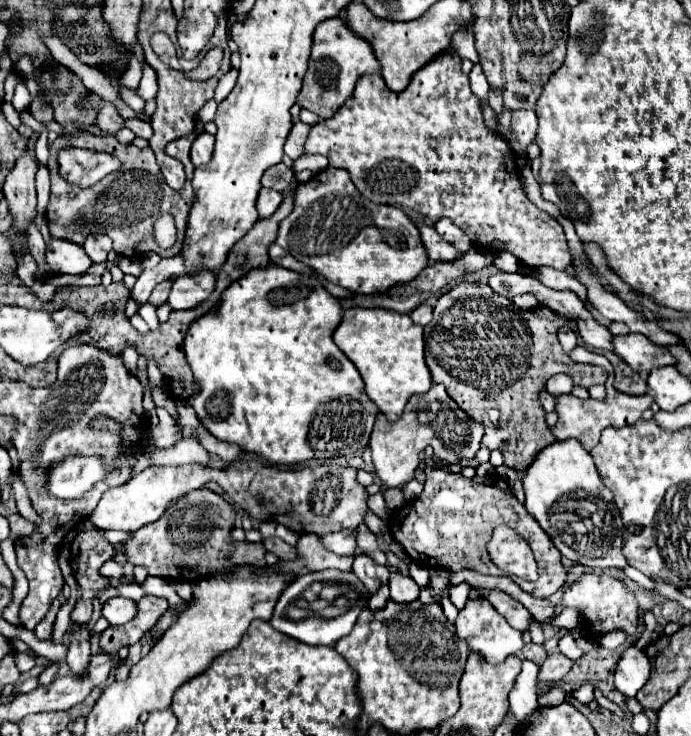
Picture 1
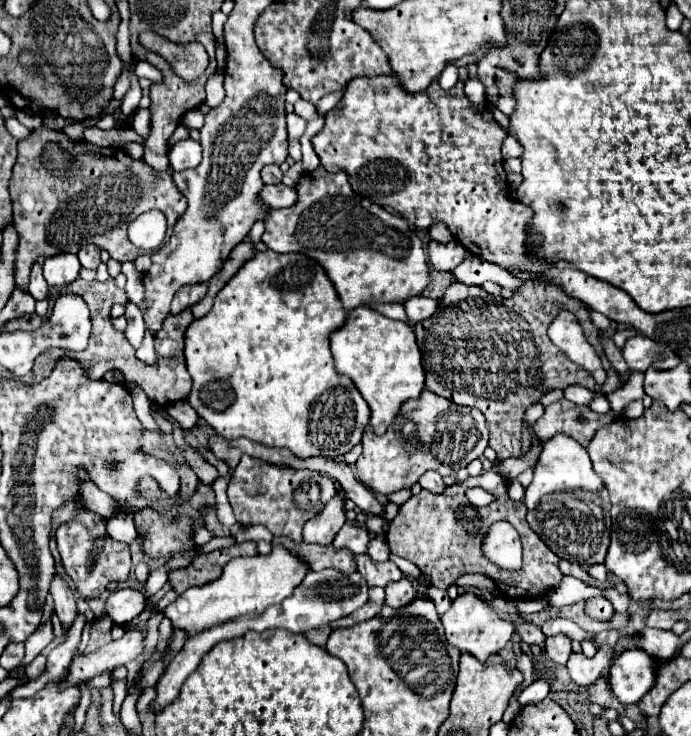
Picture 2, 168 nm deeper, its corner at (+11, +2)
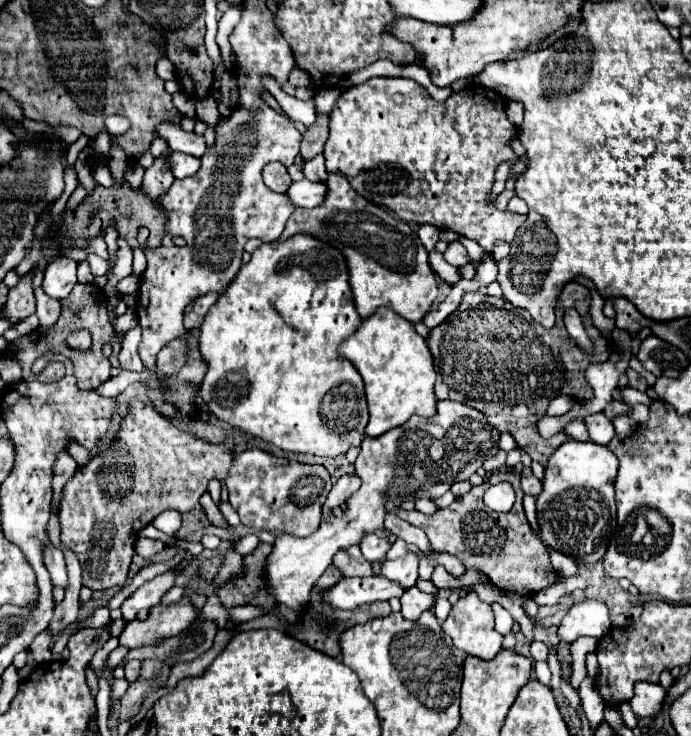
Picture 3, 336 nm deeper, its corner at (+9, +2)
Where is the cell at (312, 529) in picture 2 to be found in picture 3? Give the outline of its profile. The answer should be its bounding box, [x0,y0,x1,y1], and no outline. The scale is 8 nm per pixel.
[323,475,359,519]

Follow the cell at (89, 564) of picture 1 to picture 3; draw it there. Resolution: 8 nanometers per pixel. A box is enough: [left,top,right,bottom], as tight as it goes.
[59,397,235,591]

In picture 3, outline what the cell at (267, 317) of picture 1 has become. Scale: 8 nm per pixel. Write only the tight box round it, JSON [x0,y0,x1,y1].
[199,233,369,457]

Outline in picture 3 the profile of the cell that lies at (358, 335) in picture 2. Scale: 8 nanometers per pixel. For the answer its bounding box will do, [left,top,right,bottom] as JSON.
[339,309,435,437]

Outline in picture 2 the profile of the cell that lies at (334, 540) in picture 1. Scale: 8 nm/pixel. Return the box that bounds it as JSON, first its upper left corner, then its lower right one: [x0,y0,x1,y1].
[333,523,371,555]

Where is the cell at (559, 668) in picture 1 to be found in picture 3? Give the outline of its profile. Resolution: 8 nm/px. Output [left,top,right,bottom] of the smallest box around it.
[557,599,611,643]

